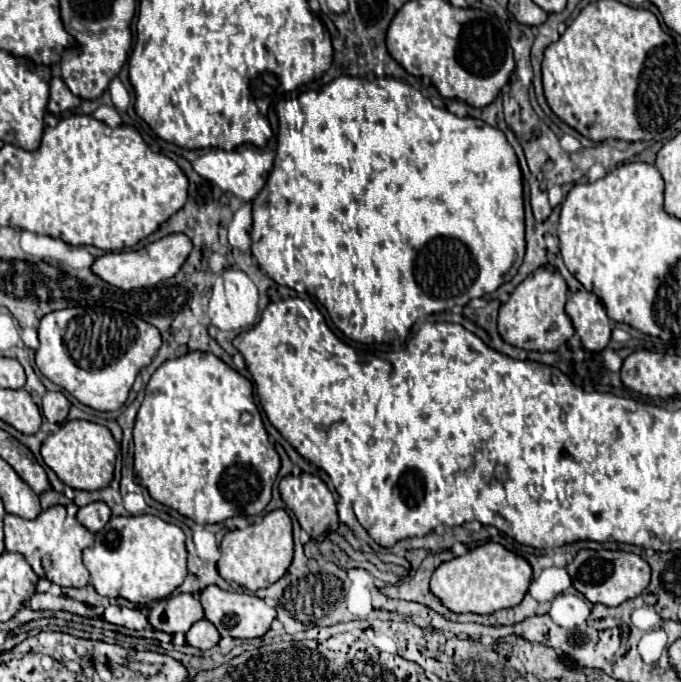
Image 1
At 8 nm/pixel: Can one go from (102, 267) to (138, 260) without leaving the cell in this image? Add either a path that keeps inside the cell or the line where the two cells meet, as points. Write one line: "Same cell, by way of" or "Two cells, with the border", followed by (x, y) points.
Same cell, by way of (110, 277)

